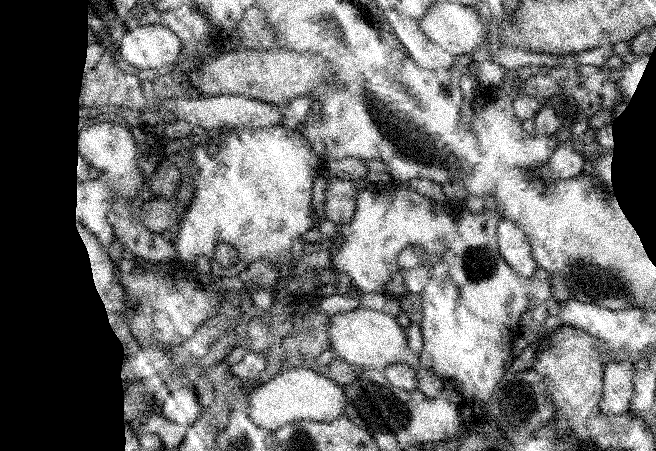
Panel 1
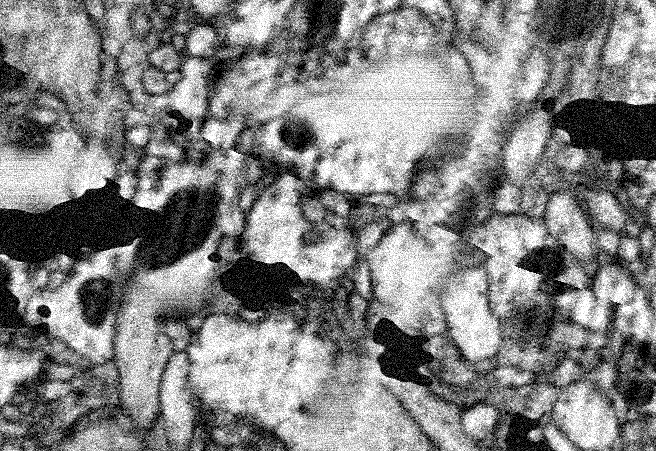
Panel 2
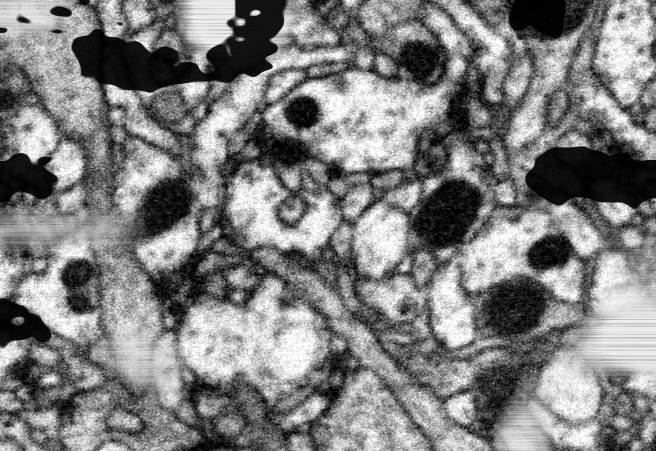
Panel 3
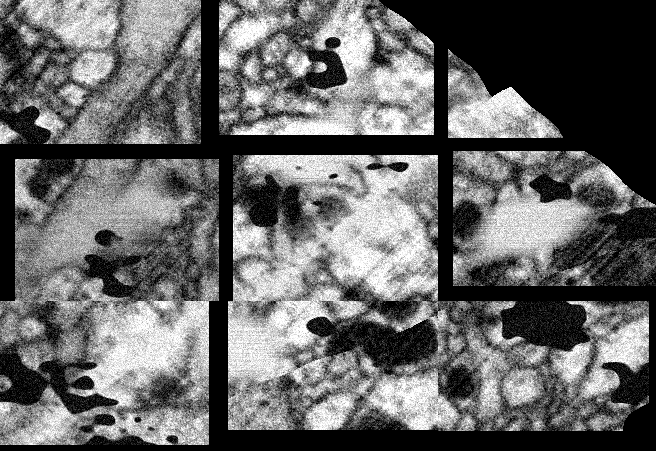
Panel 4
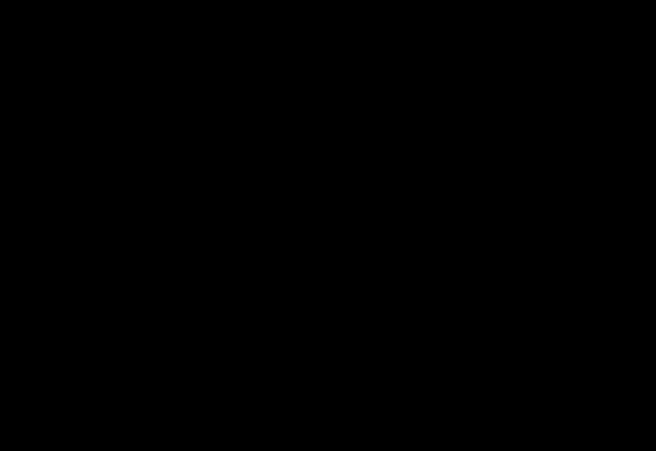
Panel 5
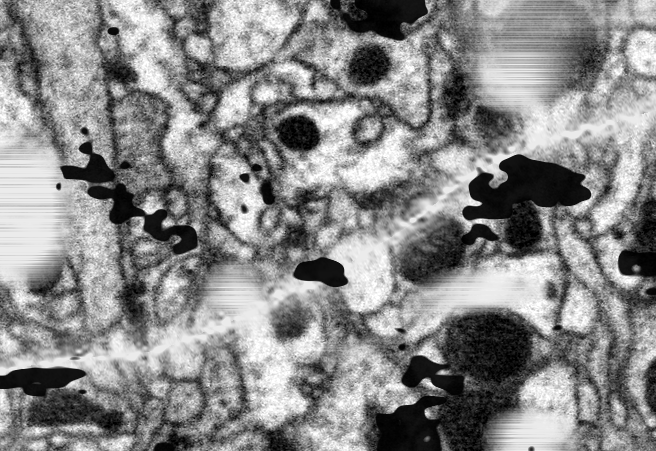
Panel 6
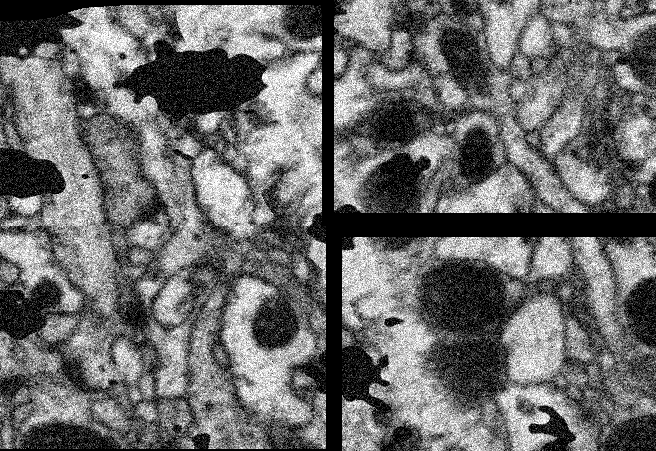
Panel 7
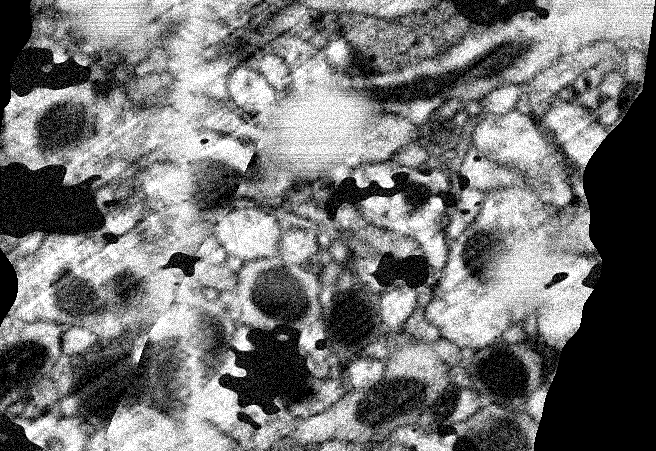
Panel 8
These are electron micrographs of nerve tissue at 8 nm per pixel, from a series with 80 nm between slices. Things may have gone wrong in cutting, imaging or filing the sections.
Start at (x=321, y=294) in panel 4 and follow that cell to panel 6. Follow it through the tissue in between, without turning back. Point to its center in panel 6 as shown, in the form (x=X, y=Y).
(x=343, y=209)

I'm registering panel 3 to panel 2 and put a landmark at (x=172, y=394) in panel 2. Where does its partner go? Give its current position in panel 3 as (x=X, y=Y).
(x=162, y=374)

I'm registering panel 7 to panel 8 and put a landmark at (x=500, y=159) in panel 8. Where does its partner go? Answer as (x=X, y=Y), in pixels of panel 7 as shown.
(x=214, y=34)

